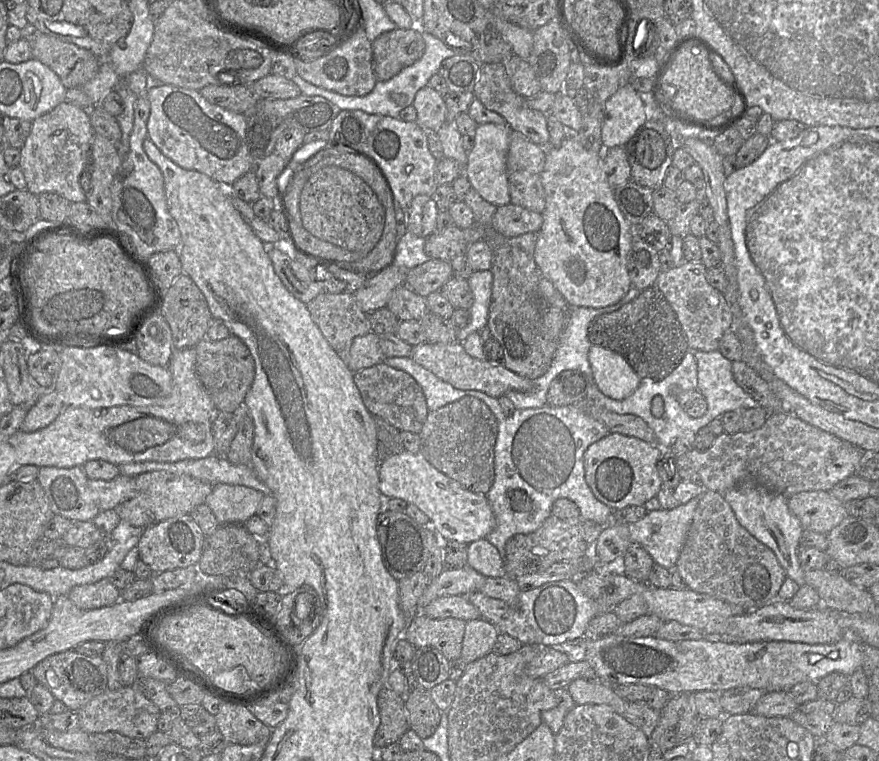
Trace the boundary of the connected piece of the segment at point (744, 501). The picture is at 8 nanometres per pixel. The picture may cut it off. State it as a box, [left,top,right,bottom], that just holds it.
[723,482,805,587]

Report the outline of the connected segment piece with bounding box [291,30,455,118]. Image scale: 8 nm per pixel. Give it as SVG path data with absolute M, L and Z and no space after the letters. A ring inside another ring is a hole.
M422 30L425 50L420 59L410 66L403 68L398 74L387 81L377 81L373 90L364 96L345 96L333 91L317 87L296 74L291 80L299 87L301 94L306 96L321 96L339 107L340 110L362 110L369 114L398 118L400 112L413 105L416 93L428 85L429 79L438 73L440 65L446 58L455 56L455 50L446 46L431 33Z

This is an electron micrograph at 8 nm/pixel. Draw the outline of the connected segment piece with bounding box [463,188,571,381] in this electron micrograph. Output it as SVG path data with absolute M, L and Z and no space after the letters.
M471 188L465 195L463 202L472 210L474 219L475 219L475 225L483 228L483 239L489 246L492 252L492 265L490 271L492 272L493 275L493 282L492 282L492 293L491 293L491 300L490 300L490 306L489 306L489 314L488 314L488 323L487 323L487 329L490 332L490 335L498 341L498 343L501 345L501 348L503 350L504 354L504 366L509 369L510 371L514 372L515 374L530 379L532 381L536 380L537 378L541 377L544 375L555 356L558 343L559 343L559 337L550 337L549 330L543 323L543 314L544 312L550 308L550 307L557 307L563 311L566 311L566 323L567 323L567 314L569 313L569 308L571 308L567 301L564 299L564 297L557 291L557 289L554 287L552 282L547 279L539 267L537 266L535 259L534 259L534 250L535 250L535 245L537 241L537 233L534 232L528 232L525 234L522 234L518 237L505 237L501 235L499 232L497 232L493 227L492 227L492 219L493 216L496 212L497 207L486 200L484 200L473 188Z

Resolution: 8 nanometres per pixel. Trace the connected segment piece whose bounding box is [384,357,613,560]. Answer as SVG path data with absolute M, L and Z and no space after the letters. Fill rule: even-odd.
M390 357L384 360L387 366L402 370L409 374L420 386L425 397L428 411L437 410L463 397L476 397L492 412L497 420L498 434L494 448L494 482L486 494L495 517L494 529L485 537L494 545L501 558L505 558L506 542L517 534L529 534L536 531L551 515L554 502L559 498L572 500L580 511L583 521L590 520L606 526L611 524L613 510L600 502L593 494L585 479L584 453L587 448L598 440L608 436L609 430L599 421L588 415L582 405L542 408L516 409L511 416L502 411L498 399L477 390L460 390L441 380L431 371L416 363L410 357Z

